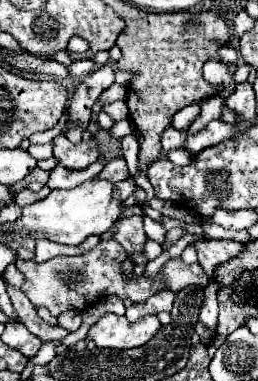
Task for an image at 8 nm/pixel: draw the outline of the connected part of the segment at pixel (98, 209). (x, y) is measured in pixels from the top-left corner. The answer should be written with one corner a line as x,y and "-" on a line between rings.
88,180
88,182
84,182
84,184
80,184
72,190
52,190
44,200
22,206
22,216
20,218
26,218
24,220
26,226
20,226
20,230
24,228
24,232
28,232
28,236
32,236
36,240
44,238
44,240
58,242
58,244
80,244
90,234
104,234
118,220
120,206
122,206
120,200
112,198
112,190
114,190
114,184
102,182
102,180

